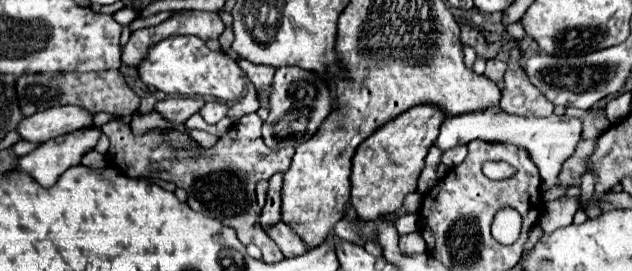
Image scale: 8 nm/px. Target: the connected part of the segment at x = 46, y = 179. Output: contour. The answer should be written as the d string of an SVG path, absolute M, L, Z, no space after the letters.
M84 128L84 132L70 132L68 136L56 136L28 156L22 156L18 160L16 170L22 170L36 178L36 182L44 188L50 188L56 184L58 176L80 164L82 156L90 150L94 150L96 142L100 138L100 128Z

